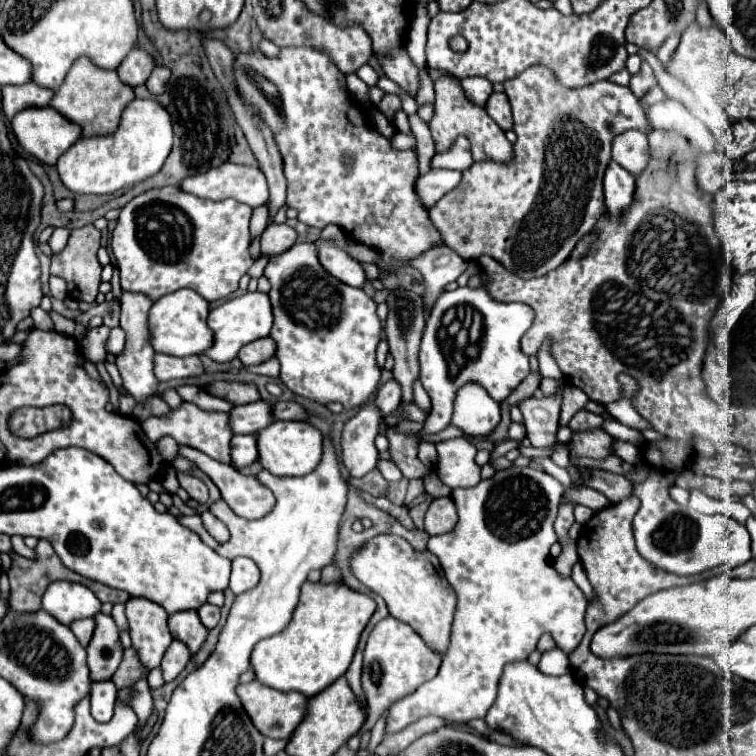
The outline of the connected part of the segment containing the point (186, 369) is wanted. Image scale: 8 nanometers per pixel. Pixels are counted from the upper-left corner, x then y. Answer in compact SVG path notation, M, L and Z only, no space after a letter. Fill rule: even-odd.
M155 354L155 376L159 382L169 382L177 378L195 378L203 374L203 364L199 356L167 356Z

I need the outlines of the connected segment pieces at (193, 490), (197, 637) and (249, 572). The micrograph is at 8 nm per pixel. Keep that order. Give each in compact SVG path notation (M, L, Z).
M177 472L177 478L179 478L181 488L185 488L193 500L197 500L201 504L207 502L207 486L203 484L203 480L199 480L195 476L189 476L185 472Z
M197 610L173 612L169 616L169 630L171 630L173 638L183 640L193 654L197 652L197 648L201 648L201 644L205 642L205 636L207 636L207 628L201 624Z
M235 558L233 560L229 588L235 594L247 592L249 588L257 586L257 580L259 580L259 568L257 568L257 564L253 560L249 560L249 558Z

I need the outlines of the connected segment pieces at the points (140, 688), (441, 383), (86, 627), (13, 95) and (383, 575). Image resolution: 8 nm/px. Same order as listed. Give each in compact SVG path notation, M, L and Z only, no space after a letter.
M139 680L139 682L135 682L131 688L137 688L137 692L139 692L139 694L137 694L137 700L133 700L133 710L135 710L137 718L139 718L135 732L139 734L139 732L145 728L145 724L147 724L151 712L153 712L153 700L151 700L151 694L149 694L147 680Z
M457 288L443 292L431 308L421 350L419 350L419 376L423 388L431 396L433 410L423 430L417 434L421 440L427 434L441 432L453 414L455 390L473 380L487 388L487 392L503 402L513 388L529 374L529 358L521 352L521 338L533 320L533 310L519 302L499 302L489 296L485 288Z
M83 618L83 620L77 620L69 626L73 630L73 634L77 636L77 640L81 642L81 646L87 646L91 636L93 636L93 628L95 628L95 620L93 618Z
M33 82L21 84L21 86L3 86L1 90L3 100L1 100L1 110L7 120L11 120L19 110L31 108L31 106L47 106L53 90L41 88Z
M383 534L371 538L359 552L355 552L351 566L355 576L387 602L391 616L409 624L429 644L429 648L433 648L435 654L445 658L451 642L457 596L451 584L443 578L437 556L429 550L413 550L407 540L395 534Z

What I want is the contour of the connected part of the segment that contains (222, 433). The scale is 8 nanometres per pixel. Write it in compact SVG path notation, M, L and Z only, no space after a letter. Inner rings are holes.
M183 402L167 418L155 418L155 416L147 418L145 422L141 422L141 430L151 442L157 442L159 438L169 434L181 446L191 446L195 450L201 450L203 454L207 454L209 458L213 458L217 462L229 464L229 440L231 440L233 434L229 432L229 422L227 422L227 414L225 412L205 412L205 410L199 410L191 402Z

